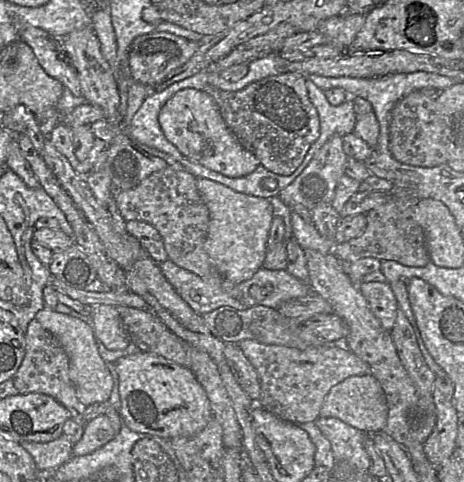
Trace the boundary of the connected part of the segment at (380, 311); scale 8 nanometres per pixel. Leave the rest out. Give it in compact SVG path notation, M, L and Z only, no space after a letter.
M362 282L357 287L366 299L374 316L384 328L390 331L400 311L390 284Z

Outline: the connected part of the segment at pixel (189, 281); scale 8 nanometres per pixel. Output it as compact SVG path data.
M167 260L159 263L163 276L175 291L199 315L212 312L220 307L243 310L246 307L224 292L219 286L208 284L200 276L180 268Z

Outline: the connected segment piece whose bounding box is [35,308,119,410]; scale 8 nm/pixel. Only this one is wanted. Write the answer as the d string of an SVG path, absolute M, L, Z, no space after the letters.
M49 308L39 311L35 320L58 340L67 353L70 362L69 375L76 387L78 399L86 406L110 400L110 403L116 404L118 410L118 374L115 367L101 357L98 349L99 341L95 337L92 325L79 318L58 313Z

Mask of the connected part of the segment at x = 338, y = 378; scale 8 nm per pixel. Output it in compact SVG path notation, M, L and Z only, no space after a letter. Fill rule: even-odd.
M253 340L237 343L256 370L260 397L256 402L279 418L295 424L315 422L320 417L323 401L332 387L351 376L370 375L368 363L342 345L297 349L261 344Z

